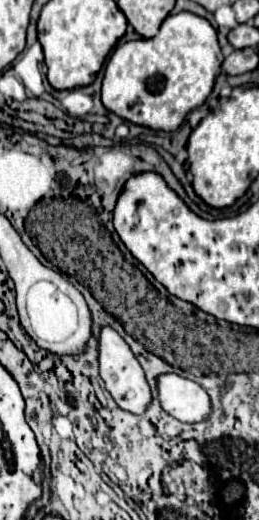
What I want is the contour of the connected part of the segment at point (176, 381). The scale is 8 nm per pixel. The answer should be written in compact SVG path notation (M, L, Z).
M163 374L157 378L159 402L165 412L181 422L203 422L211 416L209 394L193 380L177 374Z

